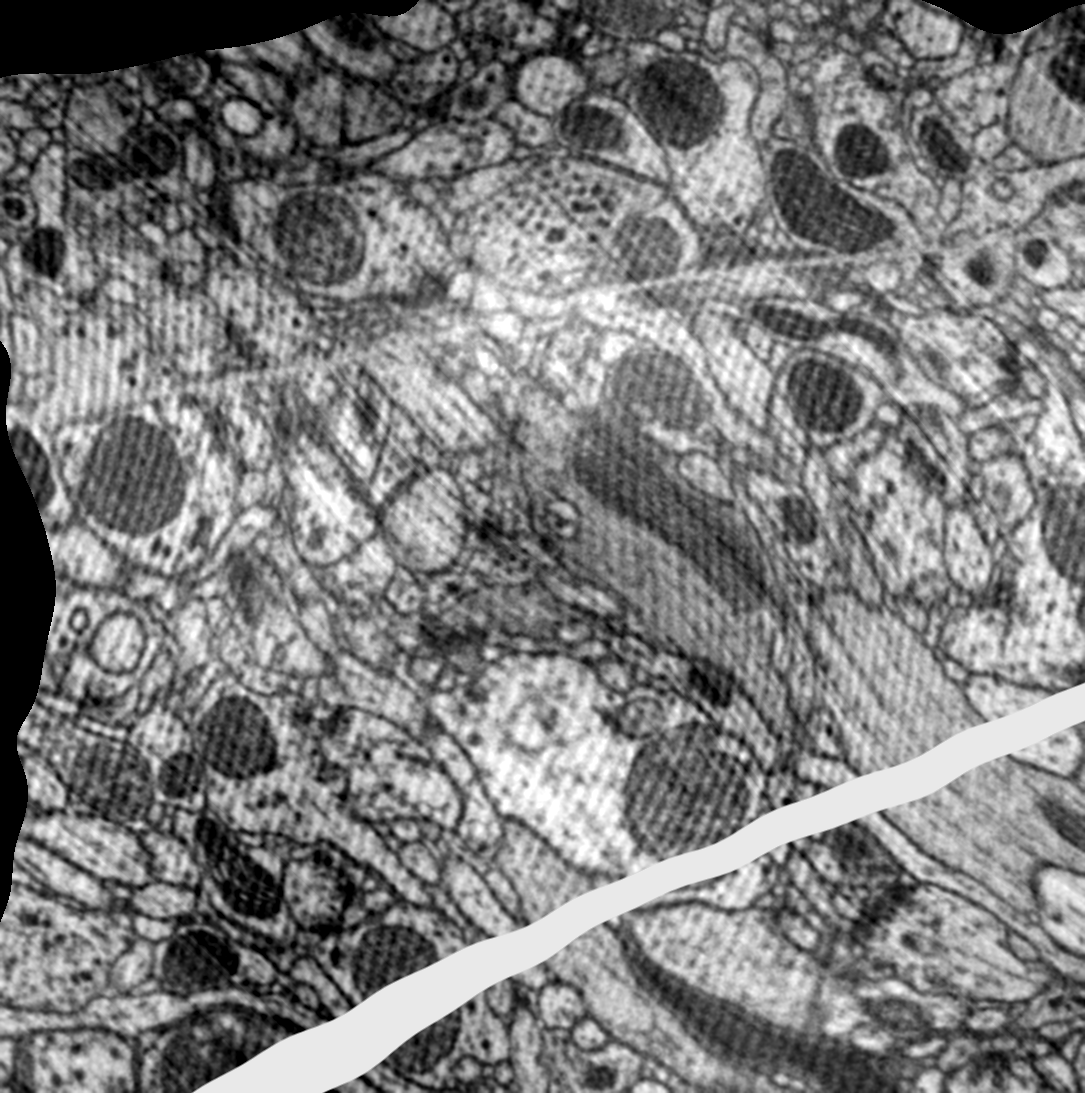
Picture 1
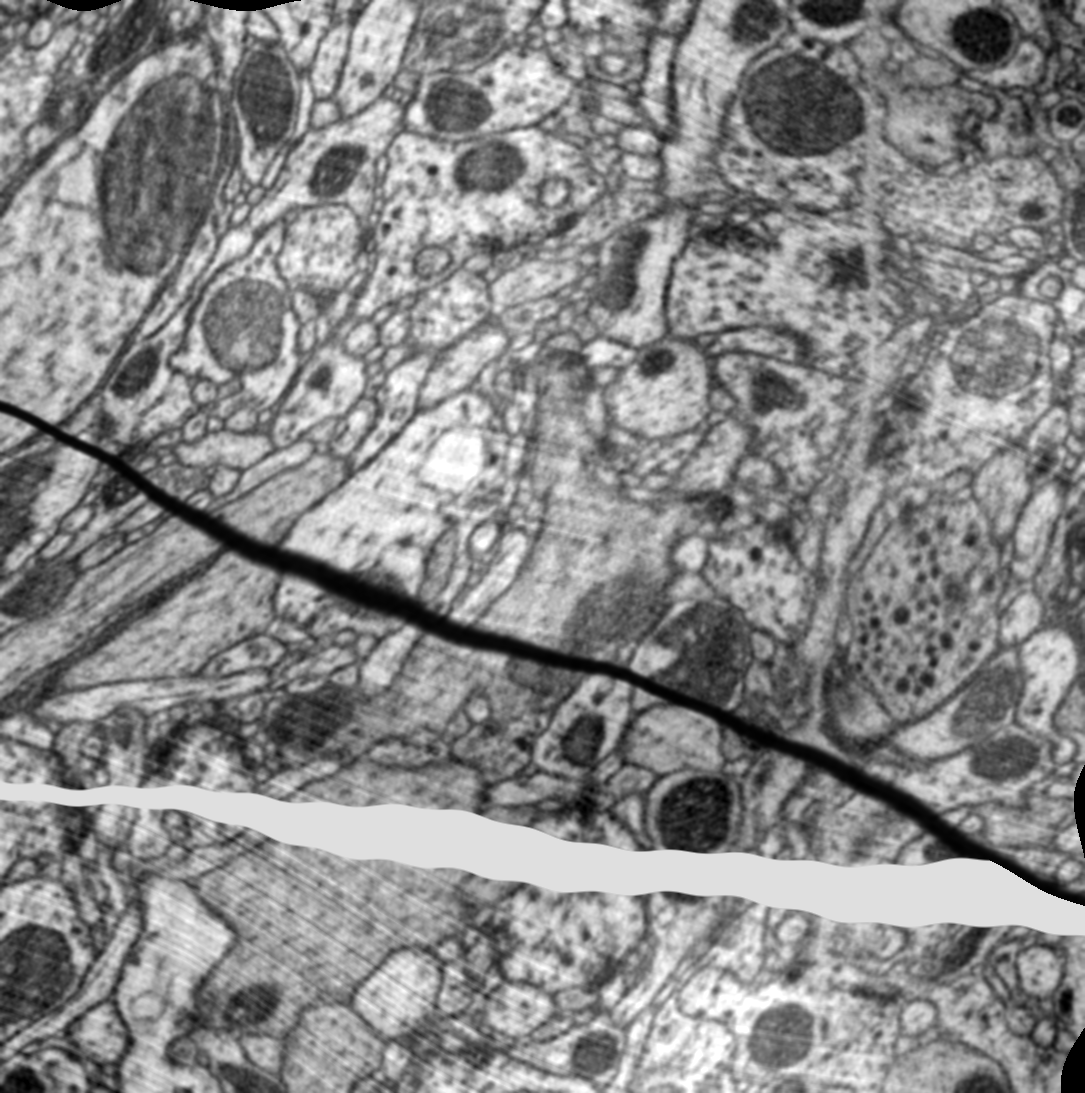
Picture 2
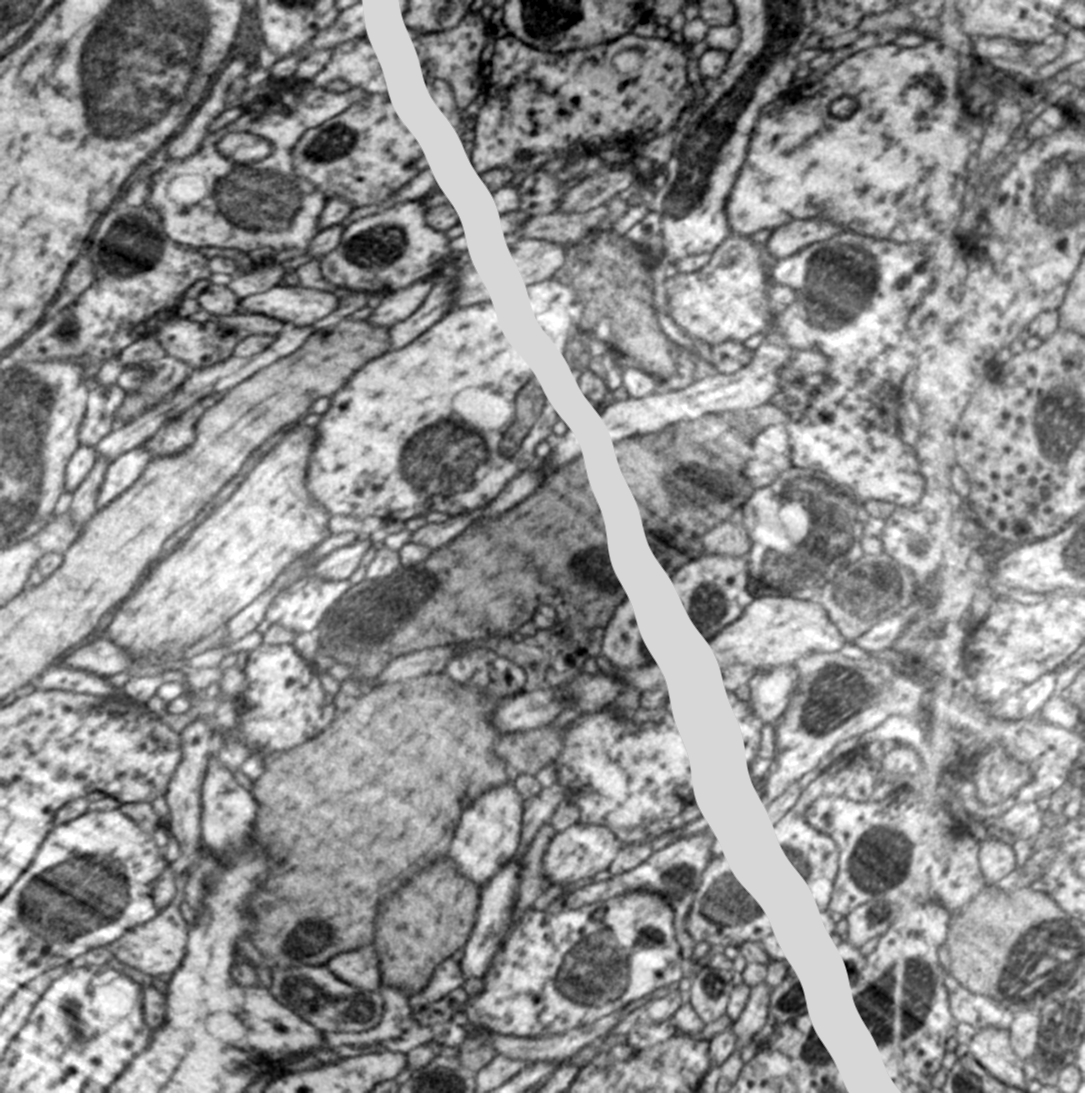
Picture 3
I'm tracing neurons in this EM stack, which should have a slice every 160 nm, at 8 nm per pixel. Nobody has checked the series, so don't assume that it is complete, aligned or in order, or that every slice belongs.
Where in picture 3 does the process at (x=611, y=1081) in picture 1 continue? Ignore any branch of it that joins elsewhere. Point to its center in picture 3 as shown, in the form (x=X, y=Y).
(x=200, y=345)

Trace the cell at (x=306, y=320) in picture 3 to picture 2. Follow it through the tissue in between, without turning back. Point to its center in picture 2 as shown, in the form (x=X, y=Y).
(x=244, y=450)

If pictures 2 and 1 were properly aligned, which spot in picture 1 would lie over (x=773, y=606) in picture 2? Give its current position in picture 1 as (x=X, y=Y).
(x=582, y=349)

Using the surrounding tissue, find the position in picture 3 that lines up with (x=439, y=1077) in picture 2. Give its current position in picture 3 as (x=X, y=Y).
(x=531, y=933)

